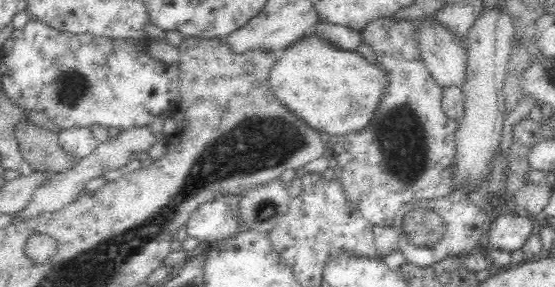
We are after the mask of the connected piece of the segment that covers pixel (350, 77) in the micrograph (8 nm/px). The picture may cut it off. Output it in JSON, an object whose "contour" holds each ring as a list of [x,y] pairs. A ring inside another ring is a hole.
{"contour":[[[315,34],[300,38],[274,64],[270,76],[275,96],[303,116],[317,131],[329,135],[362,132],[374,120],[389,86],[389,73],[374,57],[338,49]]]}

